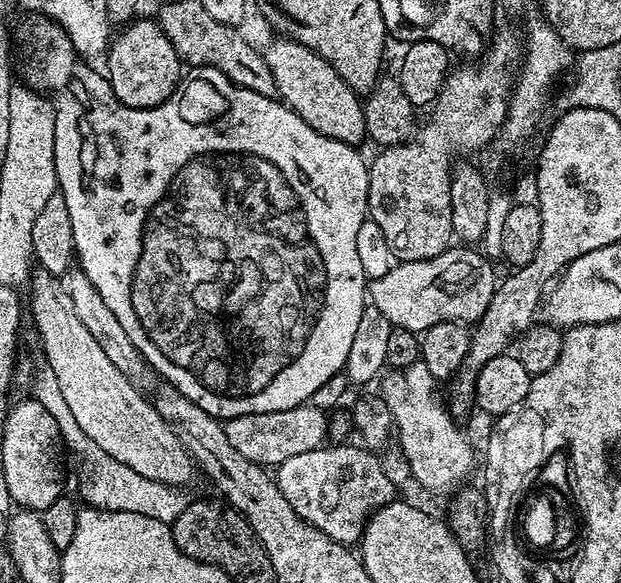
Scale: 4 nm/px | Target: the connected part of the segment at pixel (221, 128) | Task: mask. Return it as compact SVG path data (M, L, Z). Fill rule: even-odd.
M37 18L29 25L28 32L24 35L25 59L24 78L22 79L27 86L43 89L47 92L55 107L54 165L56 166L58 193L62 197L66 197L66 209L70 209L70 225L74 225L74 245L76 246L74 255L78 260L79 270L84 271L86 277L90 277L94 289L98 289L98 293L102 293L102 301L106 301L110 313L114 313L114 317L118 317L122 329L126 329L126 337L130 337L130 341L134 341L134 345L142 353L144 362L148 364L149 368L155 374L157 371L165 379L163 381L165 384L181 391L187 399L194 401L194 405L198 405L198 409L206 409L206 413L210 413L215 419L223 421L246 413L274 413L282 409L294 409L307 404L316 389L325 385L326 381L329 381L335 374L344 371L344 363L349 356L350 345L353 344L358 321L361 320L362 311L366 306L366 278L364 279L364 263L360 260L360 226L363 225L364 219L366 223L366 216L368 215L369 164L366 159L364 163L363 157L356 152L359 150L353 144L343 143L334 137L326 137L322 133L310 129L310 125L306 125L306 121L302 121L302 117L298 117L298 113L294 113L292 108L279 98L256 93L254 89L235 86L228 82L226 73L222 73L213 67L195 68L191 72L193 74L192 79L185 78L173 95L162 105L147 107L146 109L134 109L122 105L122 101L118 101L118 97L114 97L114 89L108 84L107 74L100 72L99 75L94 68L87 67L89 64L82 61L81 56L77 54L63 25L56 23L53 19Z

